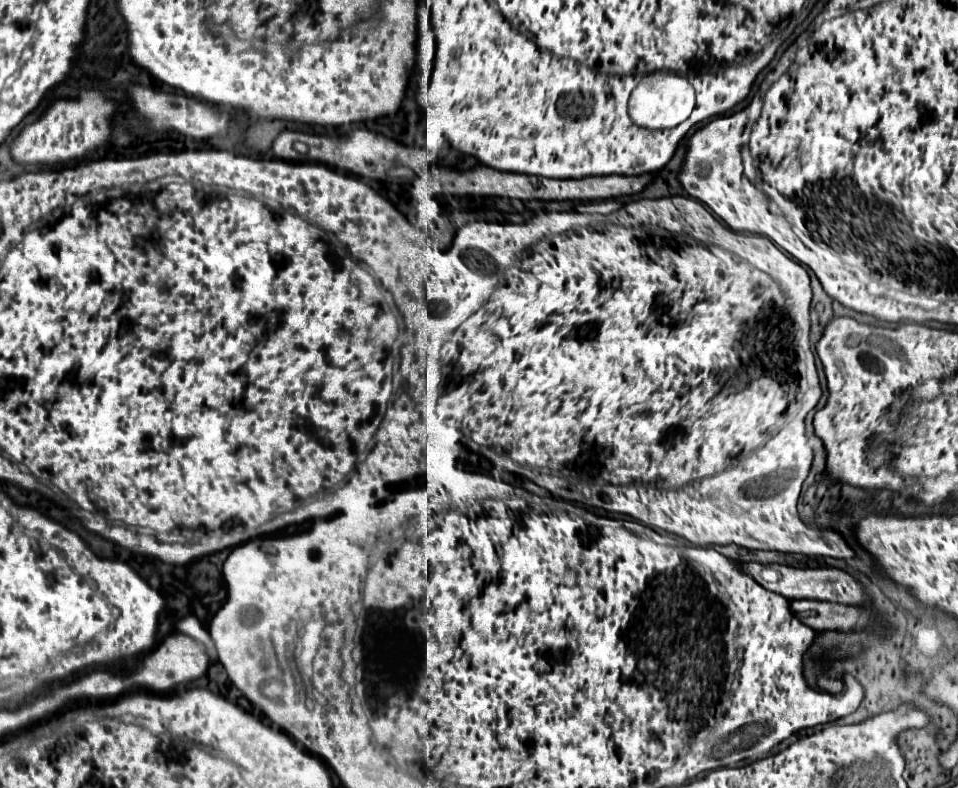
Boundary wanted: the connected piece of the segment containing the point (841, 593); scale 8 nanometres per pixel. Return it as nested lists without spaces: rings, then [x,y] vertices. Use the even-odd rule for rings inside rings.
[[[741,562],[739,568],[749,574],[757,584],[765,590],[785,596],[787,600],[807,598],[807,600],[825,600],[825,602],[839,602],[839,604],[861,604],[865,602],[865,592],[859,582],[837,568],[791,568],[783,564],[761,564],[761,562]]]

